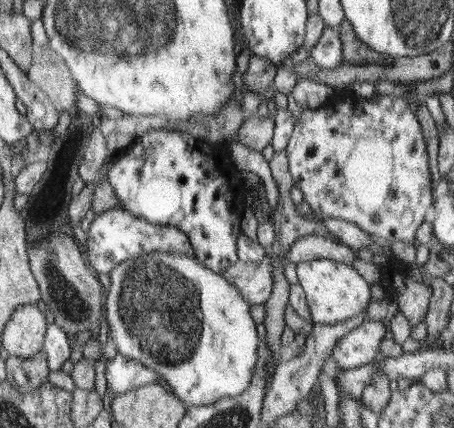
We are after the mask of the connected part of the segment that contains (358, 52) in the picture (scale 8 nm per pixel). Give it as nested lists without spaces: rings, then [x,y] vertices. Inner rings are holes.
[[[347,19],[340,24],[337,31],[342,39],[342,51],[345,63],[361,66],[361,64],[371,62],[371,60],[375,60],[375,58],[382,59],[380,63],[389,63],[394,60],[393,57],[389,58],[372,51],[363,40],[359,38],[352,24]]]

